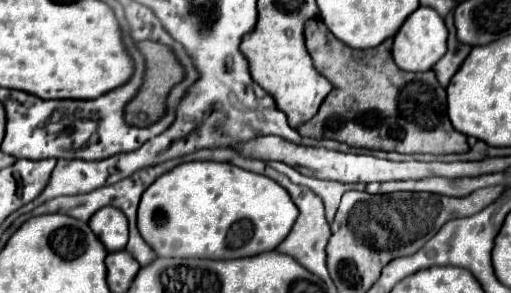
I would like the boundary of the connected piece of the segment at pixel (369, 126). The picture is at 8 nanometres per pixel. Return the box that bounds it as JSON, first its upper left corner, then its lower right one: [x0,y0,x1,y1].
[297,19,467,155]

